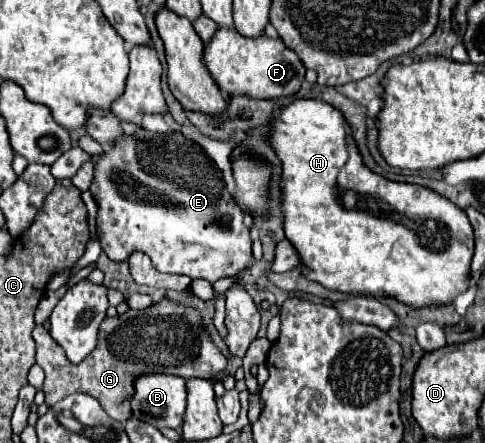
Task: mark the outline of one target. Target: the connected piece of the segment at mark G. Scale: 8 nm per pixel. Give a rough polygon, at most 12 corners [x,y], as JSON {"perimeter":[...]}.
{"perimeter":[[166,298],[104,318],[76,366],[36,324],[48,406],[96,398],[126,422],[138,374],[214,380],[226,358]]}

